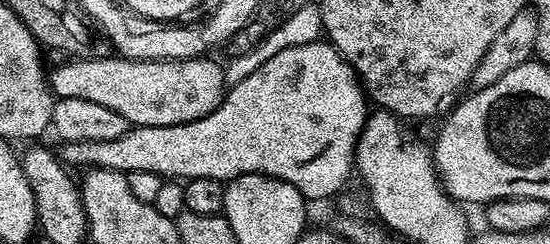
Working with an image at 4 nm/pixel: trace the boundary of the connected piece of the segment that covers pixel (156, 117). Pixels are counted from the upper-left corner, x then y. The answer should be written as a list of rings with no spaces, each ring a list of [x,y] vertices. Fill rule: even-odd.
[[[120,55],[101,56],[68,59],[56,66],[48,74],[49,88],[53,90],[54,98],[91,99],[91,103],[99,103],[110,111],[119,111],[119,115],[123,115],[123,119],[133,127],[167,127],[198,121],[215,111],[215,107],[219,107],[225,99],[227,84],[222,62],[208,61],[208,56],[189,57],[186,61],[131,61]]]

